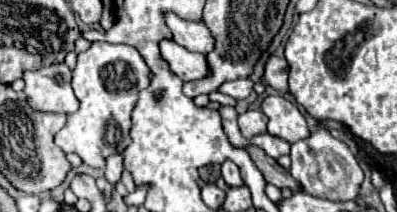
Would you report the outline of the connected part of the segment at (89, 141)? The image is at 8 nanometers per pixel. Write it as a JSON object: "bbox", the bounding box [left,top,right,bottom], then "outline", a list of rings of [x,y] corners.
{"bbox":[56,42,150,168],"outline":[[[94,42],[86,52],[78,54],[72,88],[80,100],[78,112],[68,116],[66,126],[56,134],[56,144],[66,154],[78,154],[84,164],[104,168],[106,158],[122,152],[130,144],[132,110],[140,90],[150,84],[150,70],[138,50],[126,44]]]}

